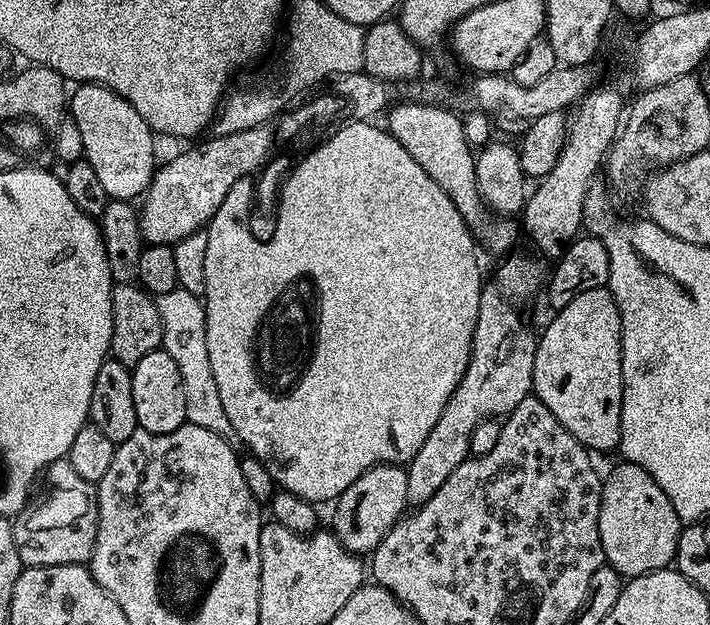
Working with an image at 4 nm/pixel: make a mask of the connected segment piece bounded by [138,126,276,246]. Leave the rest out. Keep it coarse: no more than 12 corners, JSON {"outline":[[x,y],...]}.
{"outline":[[261,126],[159,165],[138,208],[145,245],[201,231],[272,156]]}

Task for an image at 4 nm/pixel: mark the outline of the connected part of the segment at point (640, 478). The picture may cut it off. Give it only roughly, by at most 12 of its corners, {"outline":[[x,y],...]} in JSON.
{"outline":[[620,462],[600,490],[607,567],[667,568],[682,525],[670,498]]}

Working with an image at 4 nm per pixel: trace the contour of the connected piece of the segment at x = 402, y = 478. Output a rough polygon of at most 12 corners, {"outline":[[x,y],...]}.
{"outline":[[375,464],[336,501],[331,531],[370,554],[405,515],[407,467]]}

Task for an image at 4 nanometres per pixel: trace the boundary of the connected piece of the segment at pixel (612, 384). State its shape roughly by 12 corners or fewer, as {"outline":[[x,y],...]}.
{"outline":[[582,290],[539,333],[532,392],[585,448],[620,447],[622,322]]}

